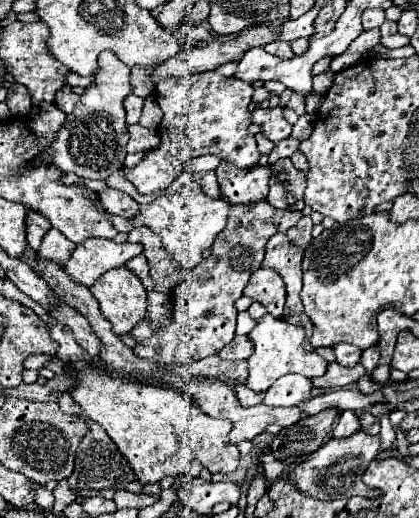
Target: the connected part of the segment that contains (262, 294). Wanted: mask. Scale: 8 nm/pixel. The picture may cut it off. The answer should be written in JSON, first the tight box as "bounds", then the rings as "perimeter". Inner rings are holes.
{"bounds":[244,269,286,317],"perimeter":[[[258,269],[244,287],[244,295],[252,301],[258,301],[274,317],[282,317],[286,301],[286,285],[280,274],[273,269]]]}

